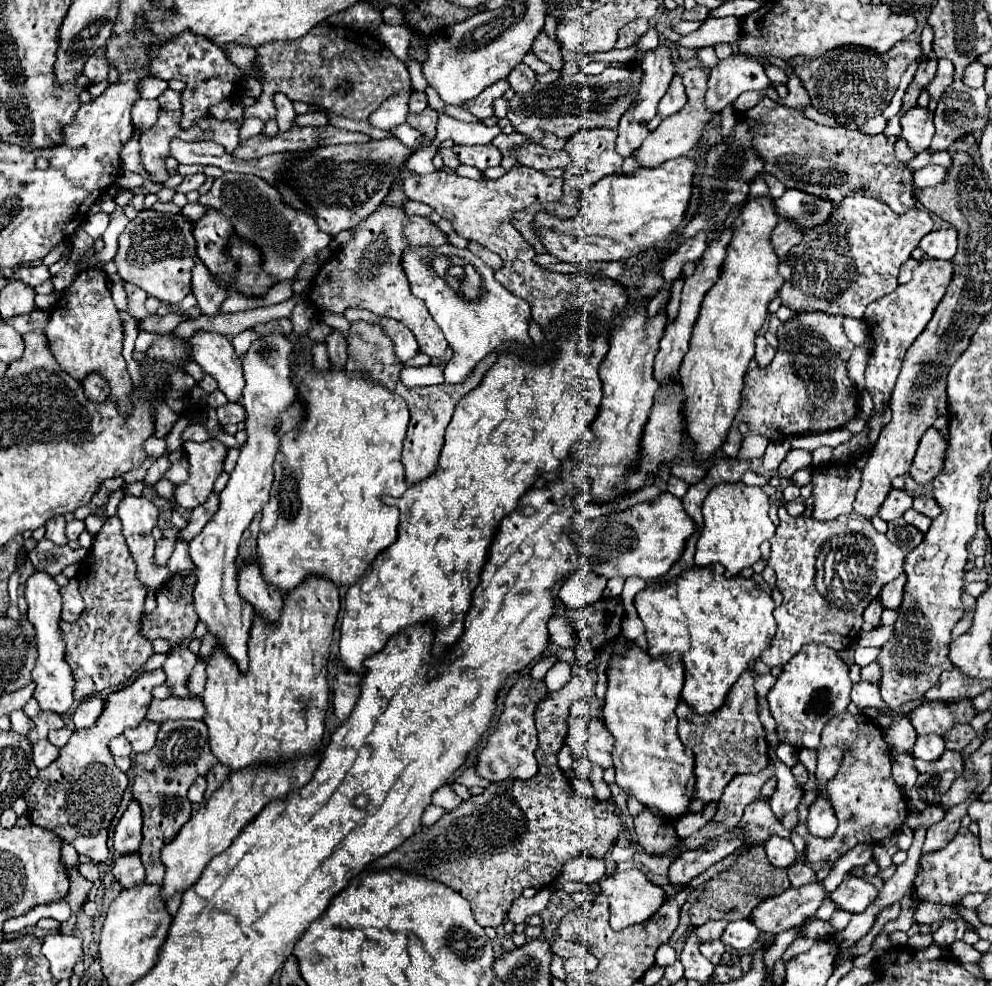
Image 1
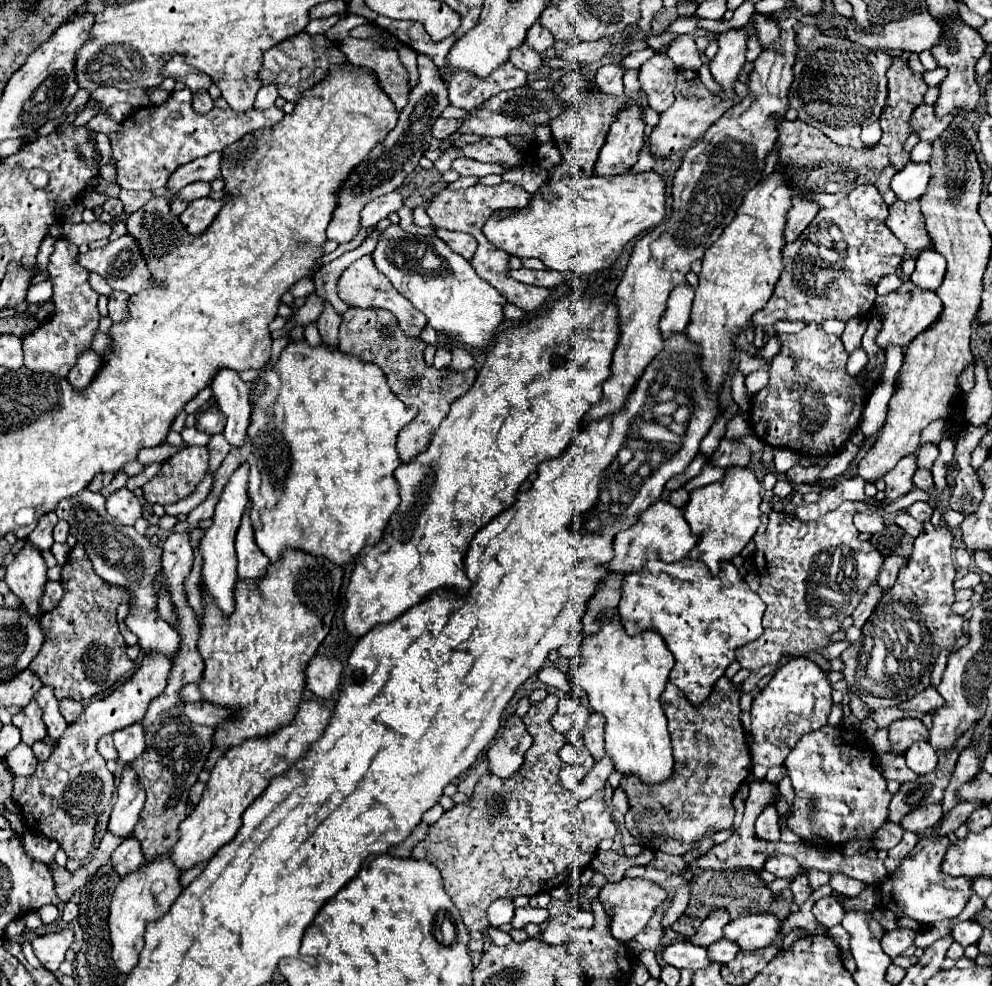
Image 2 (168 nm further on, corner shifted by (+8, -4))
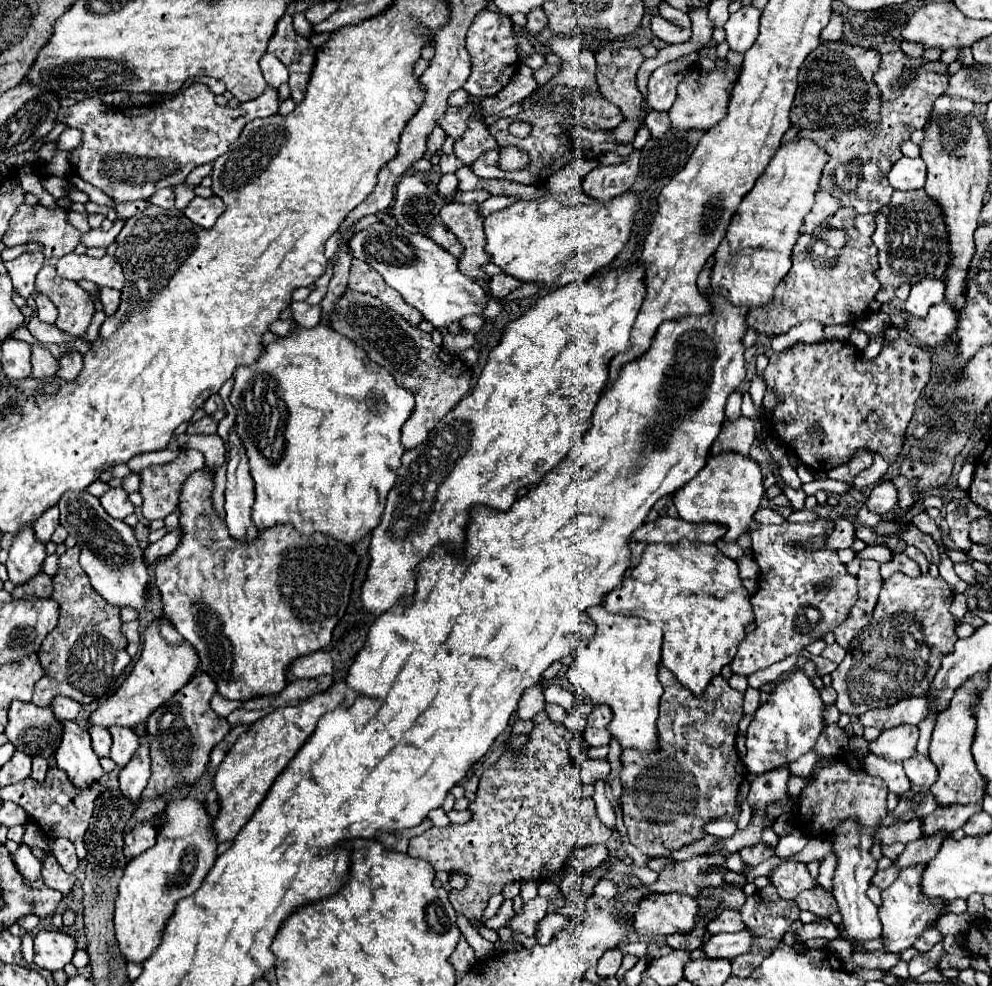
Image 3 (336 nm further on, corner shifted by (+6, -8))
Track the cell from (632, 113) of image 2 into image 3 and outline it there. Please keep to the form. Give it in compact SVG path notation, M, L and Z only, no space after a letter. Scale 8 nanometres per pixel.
M633 151L629 159L621 165L611 167L599 165L597 169L593 169L583 181L583 193L593 197L595 201L611 201L611 197L625 193L633 185L637 173L639 173L639 151Z

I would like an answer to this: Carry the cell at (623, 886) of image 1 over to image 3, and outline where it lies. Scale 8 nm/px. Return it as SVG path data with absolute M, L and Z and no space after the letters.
M653 893L639 901L633 929L639 937L689 933L697 925L699 903L685 893Z

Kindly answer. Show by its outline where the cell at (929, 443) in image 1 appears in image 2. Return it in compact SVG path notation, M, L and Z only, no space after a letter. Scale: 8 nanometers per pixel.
M917 453L907 455L905 459L901 459L895 469L891 469L891 473L887 473L883 477L883 481L887 483L887 493L885 493L885 501L893 503L895 499L903 497L905 493L909 493L915 485L913 485L913 475L917 471Z

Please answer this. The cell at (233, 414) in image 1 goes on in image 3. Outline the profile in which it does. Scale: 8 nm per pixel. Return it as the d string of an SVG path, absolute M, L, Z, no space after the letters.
M205 415L205 417L199 419L199 421L191 421L189 427L187 427L187 433L189 433L189 435L195 435L195 433L213 435L215 431L217 431L217 421L213 421L209 415Z

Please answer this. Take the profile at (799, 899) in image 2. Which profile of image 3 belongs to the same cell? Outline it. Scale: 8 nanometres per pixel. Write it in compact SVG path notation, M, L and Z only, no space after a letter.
M815 887L815 889L809 889L809 891L801 891L795 901L797 901L797 907L801 911L811 911L811 913L819 915L821 919L829 919L837 911L835 897L831 895L831 891L821 889L821 887Z

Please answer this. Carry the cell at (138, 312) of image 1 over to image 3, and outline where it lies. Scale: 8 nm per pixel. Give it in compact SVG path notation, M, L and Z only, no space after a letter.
M103 287L99 299L101 299L101 303L103 303L105 315L113 315L113 313L117 311L117 307L119 307L121 293L119 293L119 289L107 289L107 287Z

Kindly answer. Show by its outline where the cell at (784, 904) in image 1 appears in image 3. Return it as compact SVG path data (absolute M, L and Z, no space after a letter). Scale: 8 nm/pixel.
M743 929L737 933L719 933L713 935L707 943L703 943L703 957L705 959L733 959L737 955L749 953L753 943L753 935Z

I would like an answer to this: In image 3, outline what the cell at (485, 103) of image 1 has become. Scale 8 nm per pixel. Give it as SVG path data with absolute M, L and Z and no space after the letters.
M439 127L433 129L433 133L427 137L427 153L435 155L435 153L441 149L443 141L445 141L445 133L443 133L443 129L439 129Z

